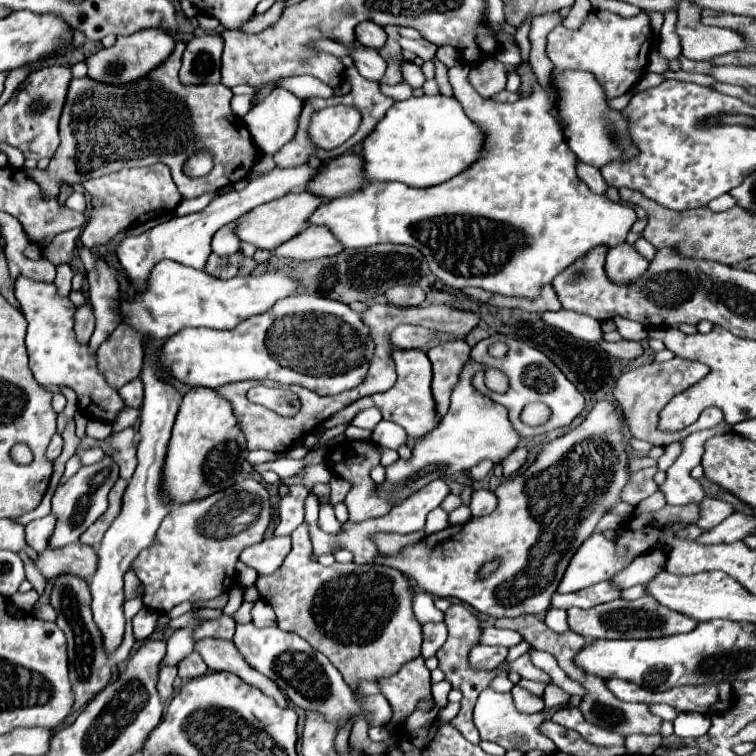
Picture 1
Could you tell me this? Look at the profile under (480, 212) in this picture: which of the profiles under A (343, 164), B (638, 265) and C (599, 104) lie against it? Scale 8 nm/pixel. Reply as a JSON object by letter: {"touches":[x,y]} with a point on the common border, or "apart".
{"A":{"touches":[346,194]},"B":{"touches":[617,243]},"C":{"touches":[568,146]}}

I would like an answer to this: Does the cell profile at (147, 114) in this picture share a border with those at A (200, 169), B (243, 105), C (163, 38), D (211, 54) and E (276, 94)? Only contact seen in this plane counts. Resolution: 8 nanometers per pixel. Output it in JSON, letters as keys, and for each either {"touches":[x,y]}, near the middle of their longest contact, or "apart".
{"A":{"touches":[190,156]},"B":{"touches":[231,108]},"C":{"touches":[133,79]},"D":{"touches":[191,83]},"E":{"touches":[250,134]}}

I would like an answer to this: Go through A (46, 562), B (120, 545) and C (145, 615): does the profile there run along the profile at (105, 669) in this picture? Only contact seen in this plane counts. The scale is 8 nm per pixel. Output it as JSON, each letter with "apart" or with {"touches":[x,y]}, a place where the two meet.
{"A":{"touches":[70,573]},"B":{"touches":[98,628]},"C":{"touches":[131,623]}}

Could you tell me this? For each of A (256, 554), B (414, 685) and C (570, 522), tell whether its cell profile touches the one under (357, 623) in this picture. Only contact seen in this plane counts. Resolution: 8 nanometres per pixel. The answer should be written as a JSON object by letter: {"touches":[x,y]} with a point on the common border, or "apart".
{"A":{"touches":[282,562]},"B":{"touches":[398,668]},"C":{"touches":[395,568]}}

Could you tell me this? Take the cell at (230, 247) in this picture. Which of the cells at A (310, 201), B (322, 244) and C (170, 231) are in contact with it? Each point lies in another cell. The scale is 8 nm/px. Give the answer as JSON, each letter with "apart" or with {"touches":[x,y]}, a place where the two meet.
{"A":{"touches":[236,234]},"B":"apart","C":{"touches":[216,231]}}

